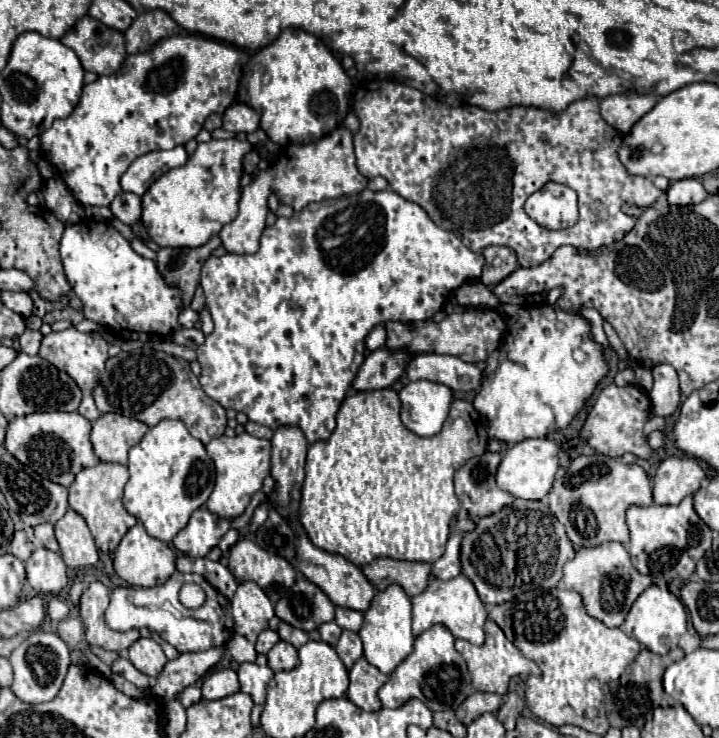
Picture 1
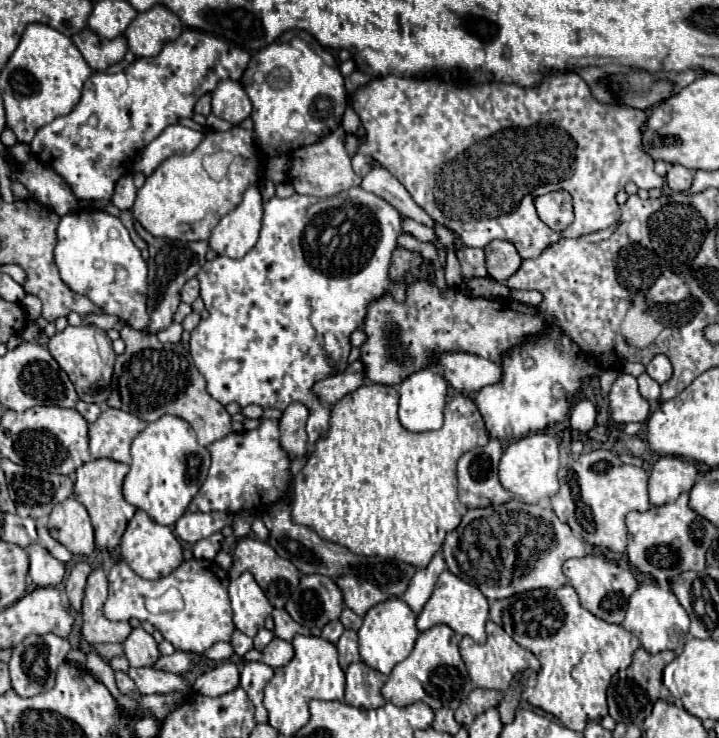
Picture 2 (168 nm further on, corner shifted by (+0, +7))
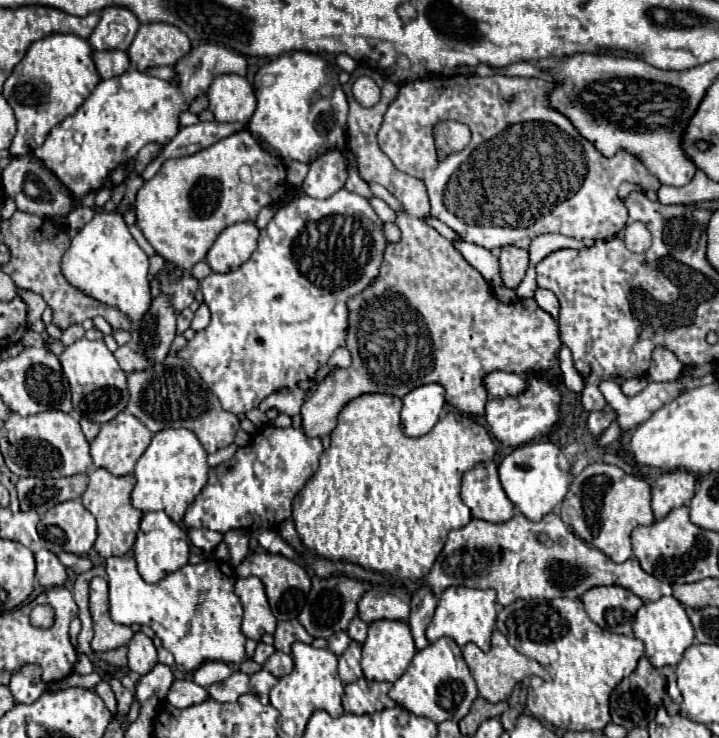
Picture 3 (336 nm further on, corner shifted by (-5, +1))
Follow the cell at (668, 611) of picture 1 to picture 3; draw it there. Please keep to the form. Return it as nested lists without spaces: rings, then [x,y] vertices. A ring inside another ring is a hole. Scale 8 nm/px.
[[[663,596],[655,602],[645,602],[635,614],[633,634],[635,634],[635,638],[639,638],[645,644],[645,656],[649,658],[649,662],[655,668],[661,668],[665,664],[677,666],[683,660],[685,650],[695,640],[695,630],[689,622],[685,606],[679,600],[675,600],[673,596]]]

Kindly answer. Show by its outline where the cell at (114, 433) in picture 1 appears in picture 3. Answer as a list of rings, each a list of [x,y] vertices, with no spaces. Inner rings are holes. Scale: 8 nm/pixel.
[[[127,412],[117,414],[111,422],[105,422],[101,426],[97,438],[91,442],[91,458],[93,458],[93,464],[97,468],[107,468],[115,476],[131,474],[133,468],[135,468],[135,462],[145,452],[145,448],[149,446],[151,438],[153,438],[153,434],[135,416],[131,416]]]

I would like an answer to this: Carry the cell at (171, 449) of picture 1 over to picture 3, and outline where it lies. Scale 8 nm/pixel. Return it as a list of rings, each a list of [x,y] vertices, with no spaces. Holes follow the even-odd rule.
[[[165,428],[157,432],[135,464],[137,484],[131,494],[131,502],[141,512],[163,510],[175,524],[183,520],[185,510],[199,496],[199,490],[207,484],[209,464],[207,452],[197,440],[197,436],[187,428]]]

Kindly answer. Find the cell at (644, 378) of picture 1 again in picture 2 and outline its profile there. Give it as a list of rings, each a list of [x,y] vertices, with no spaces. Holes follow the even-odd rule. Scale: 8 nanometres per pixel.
[[[646,372],[638,376],[638,386],[640,386],[640,396],[648,402],[658,402],[660,400],[660,384],[652,380]]]

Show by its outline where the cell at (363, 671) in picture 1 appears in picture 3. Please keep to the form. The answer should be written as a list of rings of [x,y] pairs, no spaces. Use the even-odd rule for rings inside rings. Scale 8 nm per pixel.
[[[359,678],[353,684],[345,686],[343,706],[351,714],[375,714],[393,705],[388,692],[392,686],[389,682],[372,682]],[[382,706],[382,707],[377,707]]]

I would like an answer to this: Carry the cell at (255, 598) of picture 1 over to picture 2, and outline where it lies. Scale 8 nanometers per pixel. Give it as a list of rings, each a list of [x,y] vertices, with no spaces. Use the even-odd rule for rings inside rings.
[[[244,572],[238,578],[230,580],[228,594],[236,628],[248,636],[256,636],[256,632],[264,626],[266,616],[270,616],[272,606],[262,588],[258,588],[254,576]]]

